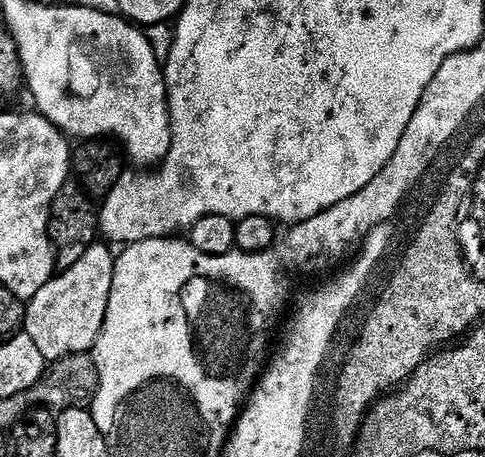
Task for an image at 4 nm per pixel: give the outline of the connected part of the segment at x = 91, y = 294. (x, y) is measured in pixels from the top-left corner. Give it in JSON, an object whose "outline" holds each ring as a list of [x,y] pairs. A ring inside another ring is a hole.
{"outline":[[[94,243],[83,257],[69,269],[58,272],[25,305],[23,332],[35,339],[35,347],[52,363],[76,353],[89,353],[97,342],[107,303],[111,299],[111,283],[115,275],[114,250],[105,243]]]}

